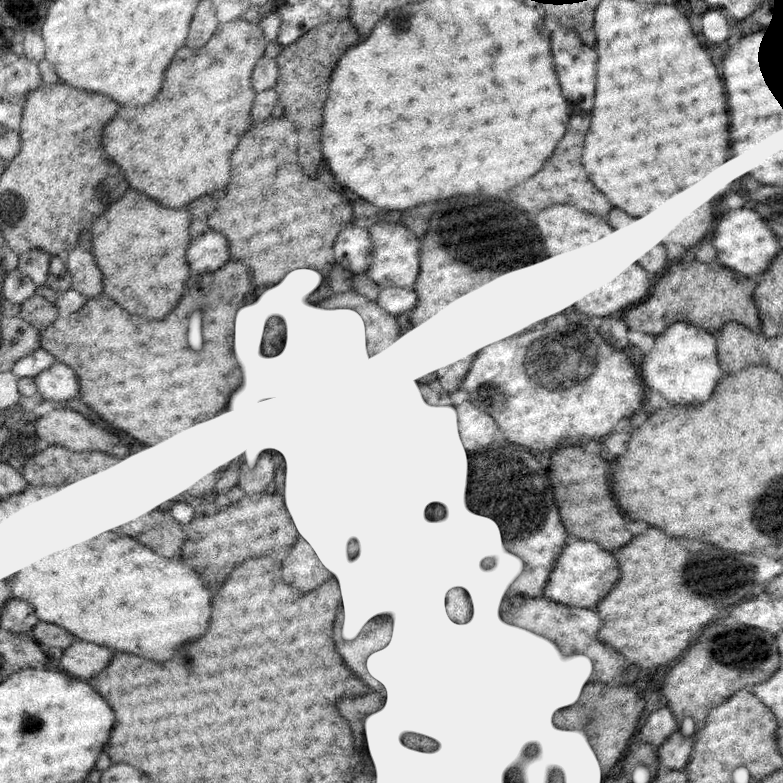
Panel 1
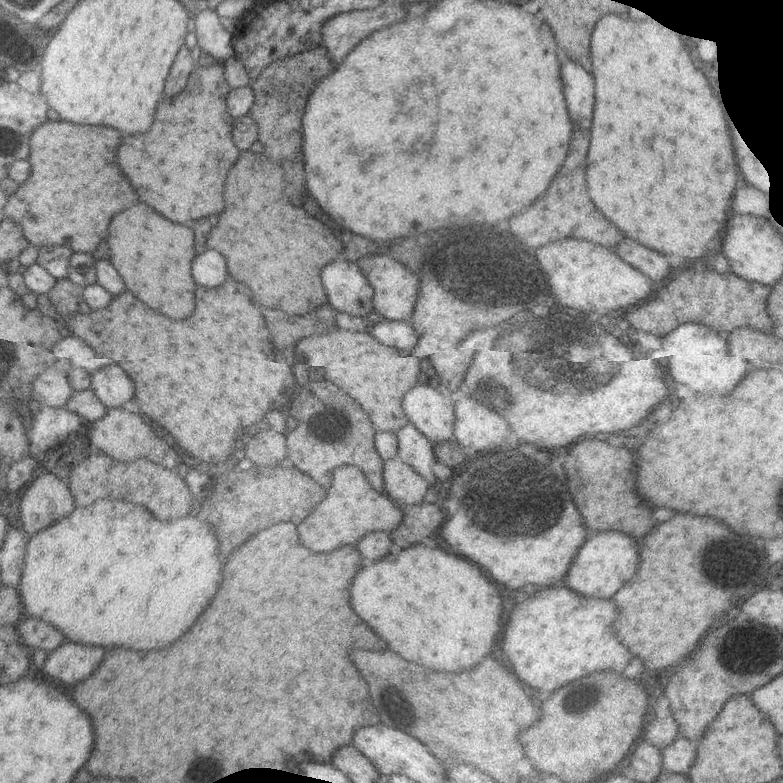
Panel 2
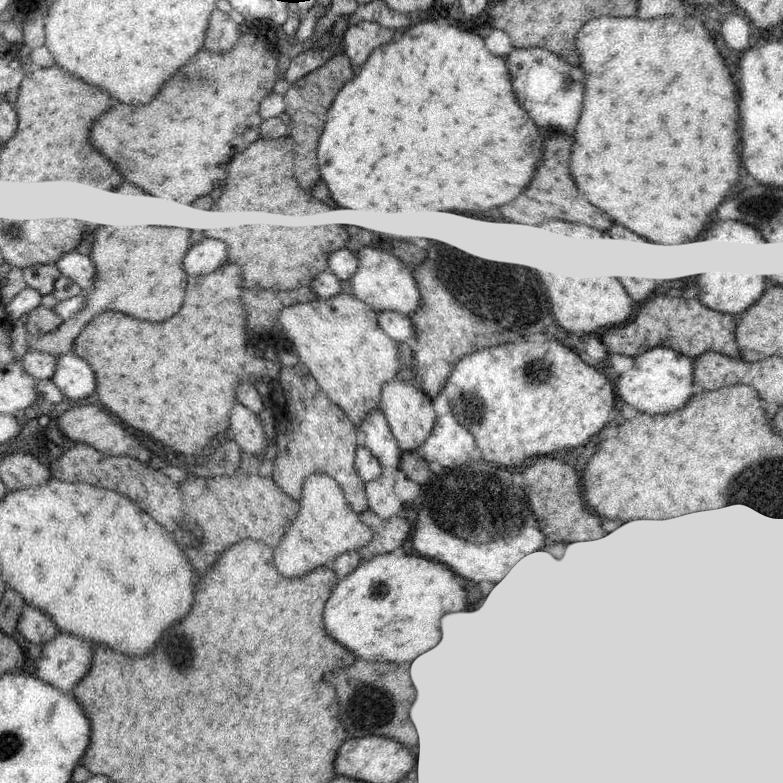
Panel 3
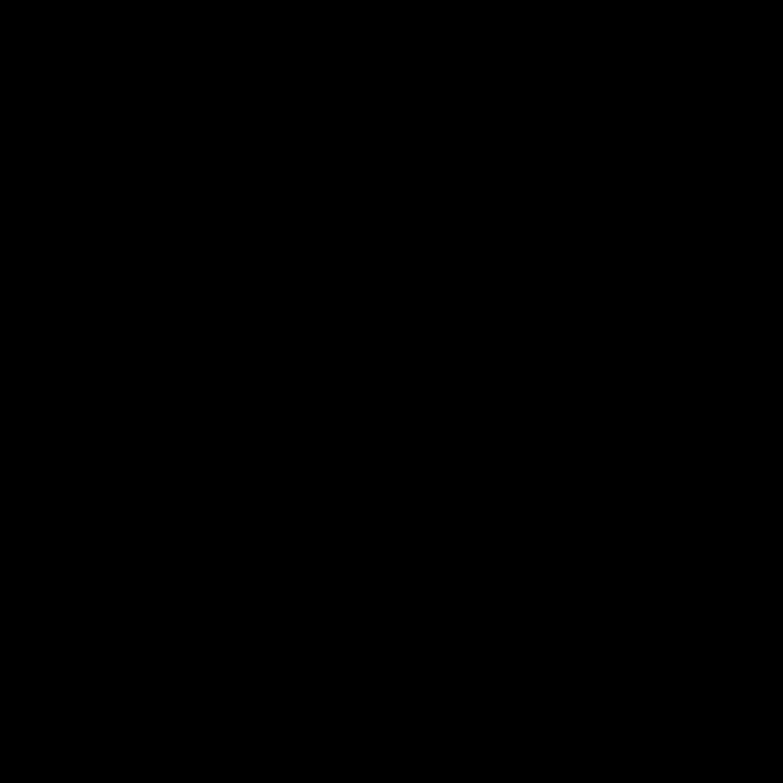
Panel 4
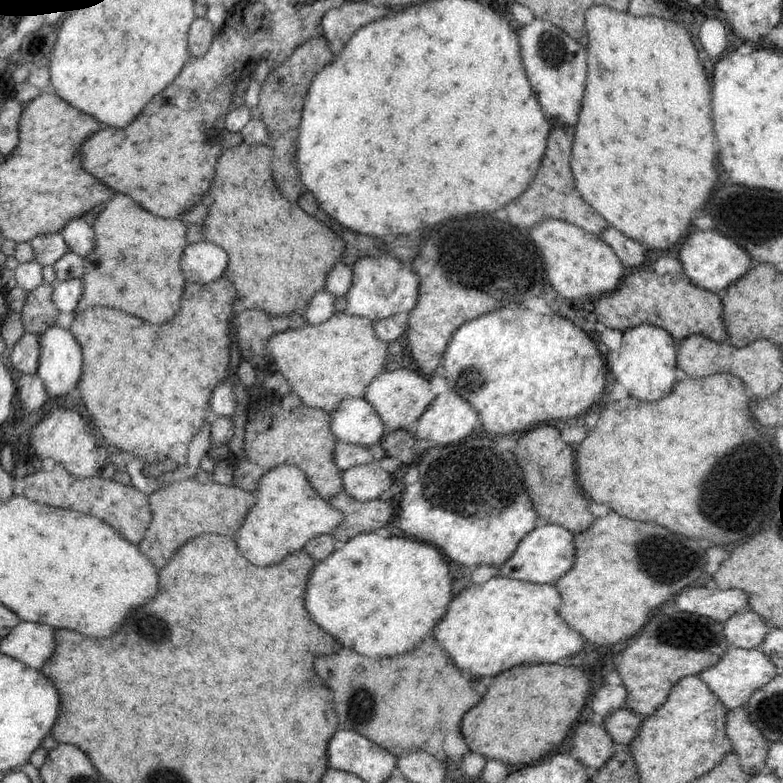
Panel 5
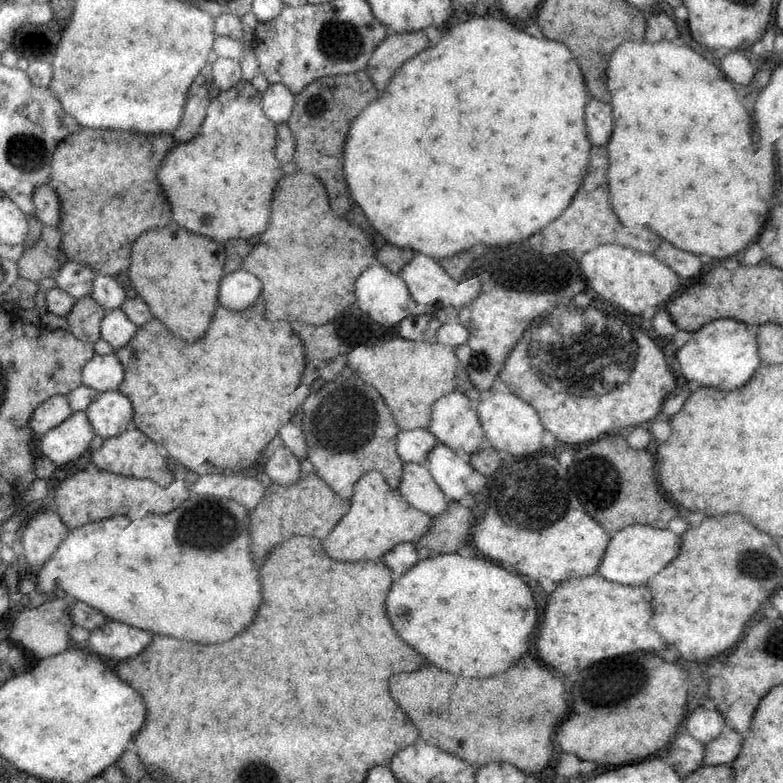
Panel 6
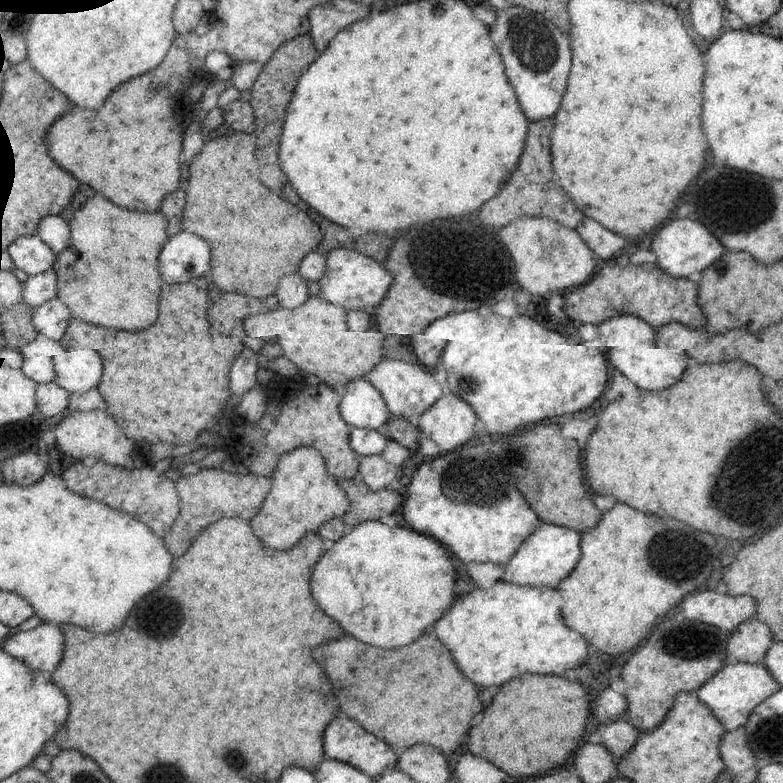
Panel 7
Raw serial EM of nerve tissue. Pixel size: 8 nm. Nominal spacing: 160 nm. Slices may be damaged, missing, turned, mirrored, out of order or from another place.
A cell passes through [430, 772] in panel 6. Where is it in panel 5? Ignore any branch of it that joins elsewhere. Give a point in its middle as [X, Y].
[348, 751]

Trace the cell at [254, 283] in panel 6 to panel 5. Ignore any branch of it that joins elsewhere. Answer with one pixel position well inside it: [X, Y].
[204, 261]

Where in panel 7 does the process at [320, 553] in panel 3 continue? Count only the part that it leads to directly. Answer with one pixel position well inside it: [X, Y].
[304, 498]

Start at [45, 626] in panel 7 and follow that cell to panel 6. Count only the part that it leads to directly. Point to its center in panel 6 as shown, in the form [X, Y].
[116, 641]

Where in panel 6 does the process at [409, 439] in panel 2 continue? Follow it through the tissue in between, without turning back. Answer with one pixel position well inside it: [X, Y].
[447, 467]

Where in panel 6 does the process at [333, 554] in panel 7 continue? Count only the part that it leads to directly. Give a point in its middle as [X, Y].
[469, 618]

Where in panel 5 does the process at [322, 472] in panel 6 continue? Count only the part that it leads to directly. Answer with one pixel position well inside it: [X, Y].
[280, 432]

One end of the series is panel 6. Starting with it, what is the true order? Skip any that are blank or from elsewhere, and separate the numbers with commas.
6, 2, 1, 3, 5, 7

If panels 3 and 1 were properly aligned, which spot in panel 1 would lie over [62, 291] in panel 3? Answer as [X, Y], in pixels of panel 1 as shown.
[50, 279]

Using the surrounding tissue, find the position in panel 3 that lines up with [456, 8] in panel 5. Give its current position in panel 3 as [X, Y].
[438, 29]

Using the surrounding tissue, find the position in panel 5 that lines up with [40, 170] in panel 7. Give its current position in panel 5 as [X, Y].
[57, 174]

